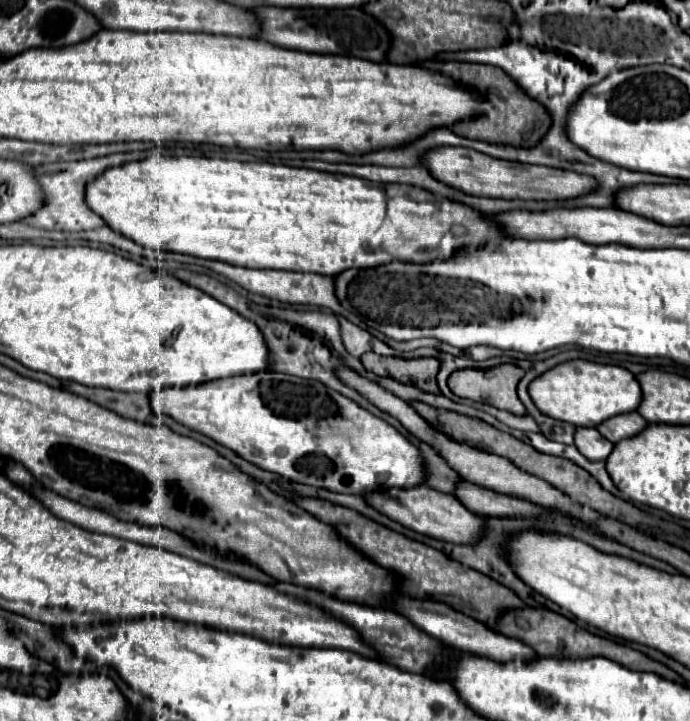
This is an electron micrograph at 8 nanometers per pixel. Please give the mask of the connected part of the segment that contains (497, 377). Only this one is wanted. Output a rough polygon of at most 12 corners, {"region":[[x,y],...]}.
{"region":[[504,363],[456,371],[448,387],[458,397],[526,415],[516,393],[524,371]]}

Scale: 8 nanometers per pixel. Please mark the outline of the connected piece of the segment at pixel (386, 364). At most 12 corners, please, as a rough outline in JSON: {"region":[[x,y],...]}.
{"region":[[364,353],[364,367],[424,391],[440,393],[438,359]]}

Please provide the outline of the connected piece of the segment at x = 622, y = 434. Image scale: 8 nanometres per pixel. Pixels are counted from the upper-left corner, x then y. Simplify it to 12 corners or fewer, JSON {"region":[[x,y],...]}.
{"region":[[640,413],[604,421],[598,431],[612,443],[636,437],[648,421]]}

